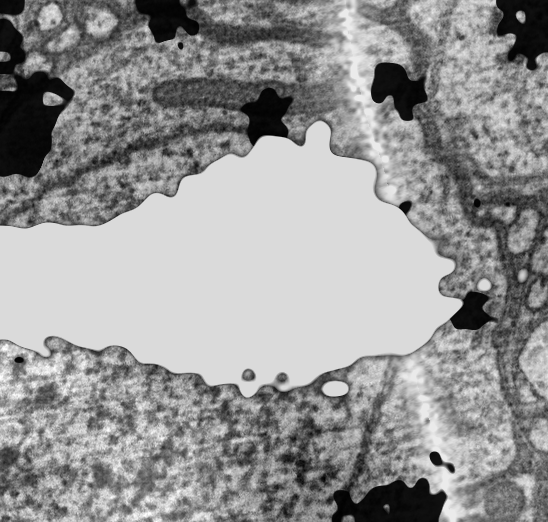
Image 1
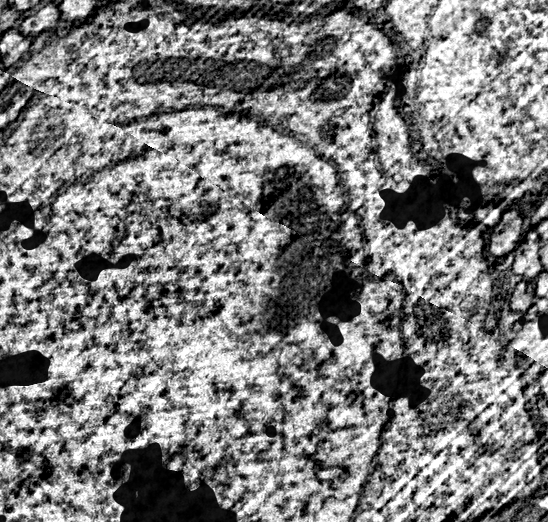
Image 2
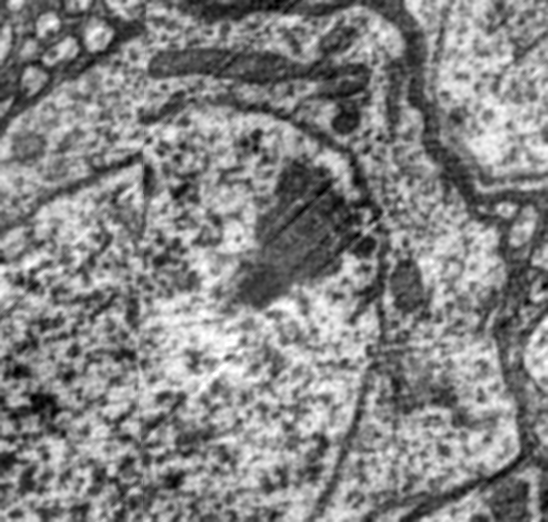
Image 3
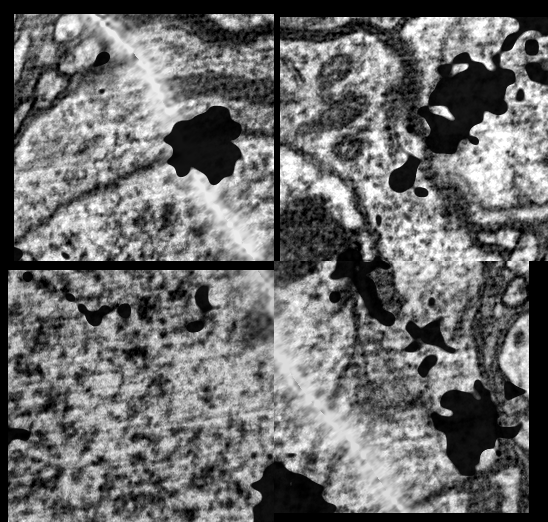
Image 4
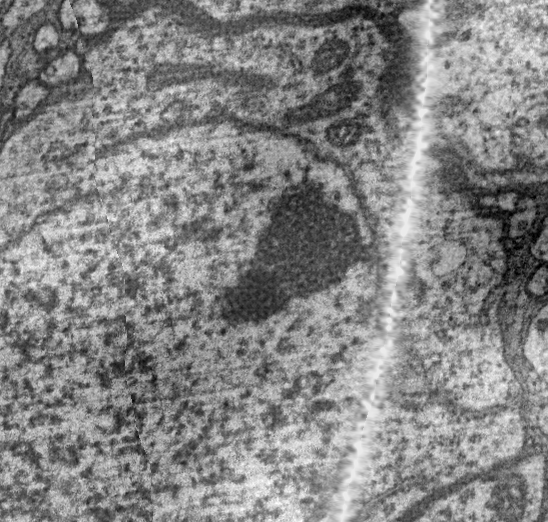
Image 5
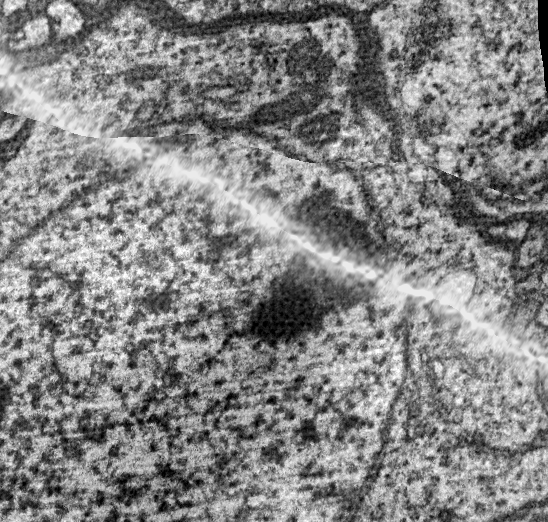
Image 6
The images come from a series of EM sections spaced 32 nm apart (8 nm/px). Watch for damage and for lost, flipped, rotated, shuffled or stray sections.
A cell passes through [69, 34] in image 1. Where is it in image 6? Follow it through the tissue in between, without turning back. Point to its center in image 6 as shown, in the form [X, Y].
[35, 33]

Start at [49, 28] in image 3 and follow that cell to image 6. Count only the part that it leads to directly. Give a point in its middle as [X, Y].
[16, 1]

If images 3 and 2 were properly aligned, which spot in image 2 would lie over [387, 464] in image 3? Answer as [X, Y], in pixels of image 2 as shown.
[407, 492]

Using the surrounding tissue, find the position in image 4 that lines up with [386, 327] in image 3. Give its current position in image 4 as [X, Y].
[362, 328]

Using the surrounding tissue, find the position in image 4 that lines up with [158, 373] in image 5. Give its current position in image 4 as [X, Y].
[175, 396]

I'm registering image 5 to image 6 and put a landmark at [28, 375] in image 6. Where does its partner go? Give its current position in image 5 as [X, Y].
[0, 396]

